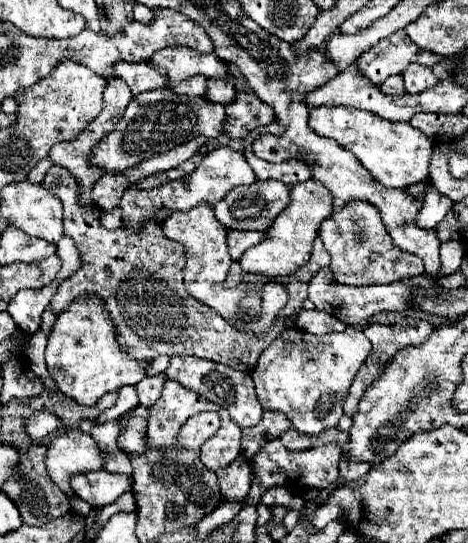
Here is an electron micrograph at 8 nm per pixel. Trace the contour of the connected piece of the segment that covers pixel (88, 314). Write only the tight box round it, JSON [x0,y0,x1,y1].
[45,294,149,422]

